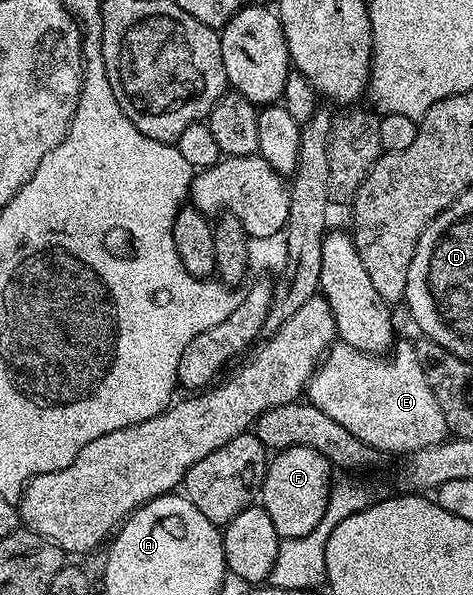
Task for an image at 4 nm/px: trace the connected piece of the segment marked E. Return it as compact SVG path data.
M399 339L389 354L361 352L335 343L314 371L308 400L356 438L382 454L418 452L447 439L446 415L420 366L411 341Z

